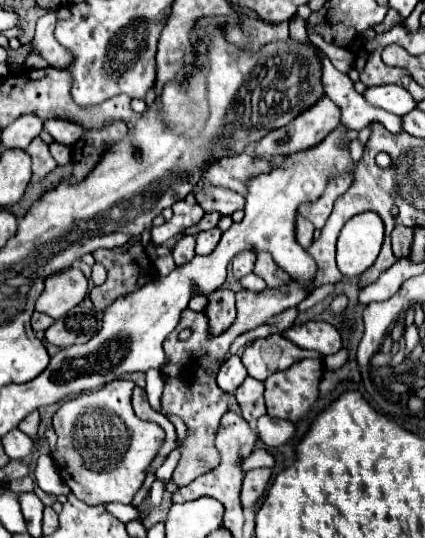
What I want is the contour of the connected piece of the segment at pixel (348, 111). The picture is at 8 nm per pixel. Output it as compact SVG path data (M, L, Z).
M320 54L320 56L322 56L322 64L324 64L324 76L322 76L324 92L336 106L342 108L342 122L340 122L342 126L346 126L348 130L360 132L364 126L368 126L372 122L380 122L390 132L402 132L400 116L368 104L364 100L364 96L354 90L354 82L350 80L350 76L336 70L324 54Z

